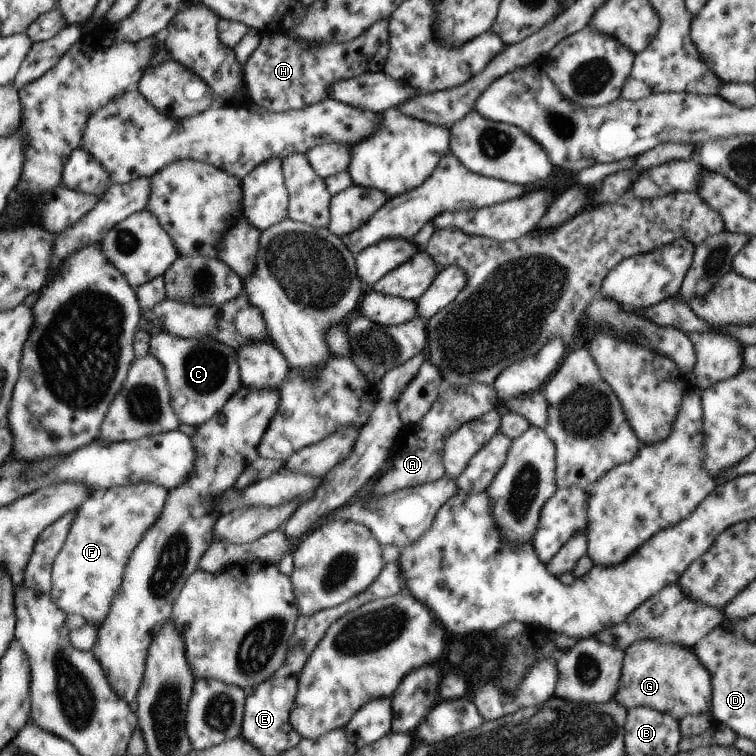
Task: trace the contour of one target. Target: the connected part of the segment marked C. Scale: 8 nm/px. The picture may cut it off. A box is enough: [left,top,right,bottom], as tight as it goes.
[149,333,242,426]

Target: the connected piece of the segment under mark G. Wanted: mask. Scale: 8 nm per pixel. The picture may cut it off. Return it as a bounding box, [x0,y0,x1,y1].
[615,640,712,722]

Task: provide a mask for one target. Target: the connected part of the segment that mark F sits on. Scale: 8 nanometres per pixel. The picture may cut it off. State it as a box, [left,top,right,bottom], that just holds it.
[52,483,167,629]

